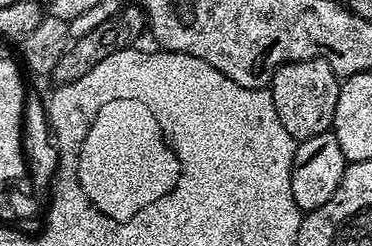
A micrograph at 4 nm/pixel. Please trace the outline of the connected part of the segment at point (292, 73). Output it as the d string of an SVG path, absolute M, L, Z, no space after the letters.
M297 60L291 64L281 64L274 72L268 85L268 91L272 94L272 102L276 106L276 114L280 114L280 123L284 130L296 142L316 138L316 134L324 134L331 131L334 126L336 114L336 98L340 87L340 77L334 73L332 66L323 60Z

